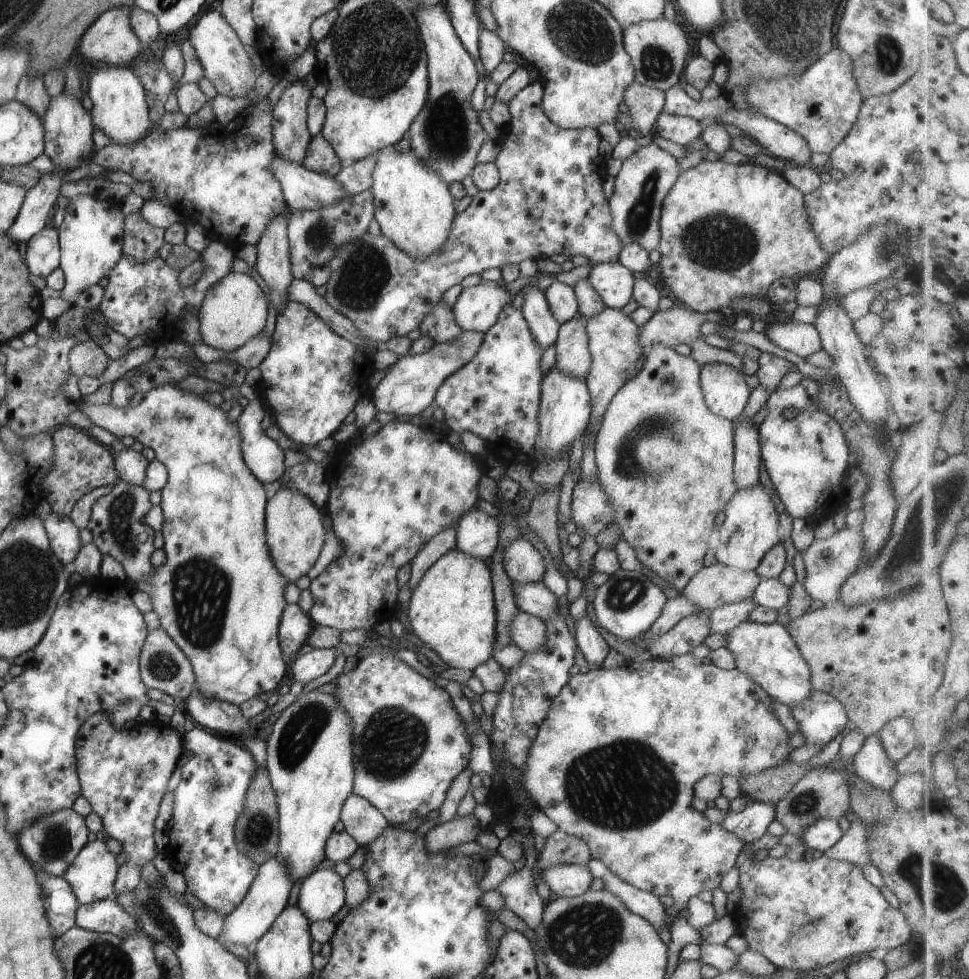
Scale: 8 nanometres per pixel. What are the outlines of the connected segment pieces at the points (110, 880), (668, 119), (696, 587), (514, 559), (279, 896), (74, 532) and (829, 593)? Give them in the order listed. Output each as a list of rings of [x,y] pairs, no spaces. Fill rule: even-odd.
[[[95,840],[85,844],[61,878],[69,884],[77,903],[90,904],[110,897],[118,872],[115,855],[107,851],[106,844]]]
[[[659,112],[655,121],[655,133],[663,139],[685,146],[701,134],[699,122],[687,116],[675,116]]]
[[[715,562],[697,570],[680,594],[691,604],[711,612],[725,604],[752,598],[759,582],[761,578],[754,571]]]
[[[515,538],[501,550],[501,564],[505,575],[512,582],[537,582],[545,572],[541,554],[529,541]]]
[[[277,856],[269,858],[259,865],[257,876],[253,878],[241,903],[222,918],[221,932],[215,936],[215,940],[221,944],[221,948],[225,948],[225,950],[229,950],[231,946],[251,948],[271,928],[273,920],[276,920],[277,916],[281,914],[281,910],[287,905],[291,887],[291,880],[287,878],[287,872],[283,870]]]
[[[49,510],[43,519],[43,524],[53,554],[63,564],[69,565],[75,558],[77,550],[81,548],[79,529],[74,526],[68,516],[59,516],[53,510]]]
[[[845,527],[823,540],[813,540],[807,550],[801,552],[805,570],[805,579],[802,586],[804,592],[811,601],[819,601],[824,605],[830,605],[839,600],[841,584],[847,576],[851,576],[862,564],[863,546],[861,546],[861,534],[858,530]]]

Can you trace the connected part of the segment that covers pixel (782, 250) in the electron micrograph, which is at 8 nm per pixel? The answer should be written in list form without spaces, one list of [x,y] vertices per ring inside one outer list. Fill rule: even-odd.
[[[701,160],[697,166],[693,168],[682,168],[679,176],[675,180],[672,188],[669,188],[667,196],[661,202],[661,213],[658,219],[658,228],[660,231],[660,240],[657,244],[657,252],[660,258],[658,266],[660,269],[659,284],[676,302],[681,302],[685,308],[698,313],[709,313],[714,316],[720,307],[729,307],[729,302],[735,296],[751,296],[765,297],[769,286],[780,278],[789,278],[798,280],[809,272],[817,270],[823,264],[827,264],[832,256],[825,252],[825,248],[821,248],[821,244],[817,242],[817,234],[813,232],[813,226],[809,222],[809,216],[805,214],[805,204],[803,204],[803,194],[791,186],[778,170],[765,168],[752,161],[746,161],[742,164],[727,164],[723,160]]]

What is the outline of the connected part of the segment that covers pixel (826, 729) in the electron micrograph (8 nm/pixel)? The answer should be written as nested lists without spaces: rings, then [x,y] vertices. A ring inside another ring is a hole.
[[[811,692],[811,696],[805,704],[790,708],[790,712],[790,719],[794,724],[797,724],[797,732],[803,736],[804,744],[815,744],[815,746],[823,746],[823,744],[829,743],[845,728],[848,721],[841,704],[825,692]]]

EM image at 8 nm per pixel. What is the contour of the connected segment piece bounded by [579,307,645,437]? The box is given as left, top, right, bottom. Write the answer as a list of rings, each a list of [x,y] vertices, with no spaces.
[[[604,307],[601,312],[595,312],[595,316],[581,316],[583,326],[585,326],[585,336],[587,337],[589,355],[591,356],[590,370],[585,377],[585,386],[589,392],[591,412],[589,414],[589,424],[594,437],[597,436],[605,408],[609,406],[609,400],[613,394],[626,382],[629,370],[633,370],[633,364],[637,358],[645,352],[645,349],[637,346],[637,327],[628,316],[621,310]]]

